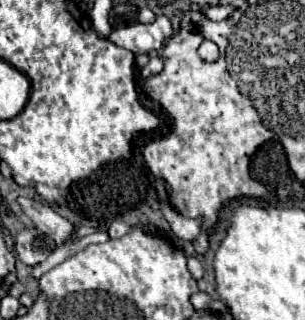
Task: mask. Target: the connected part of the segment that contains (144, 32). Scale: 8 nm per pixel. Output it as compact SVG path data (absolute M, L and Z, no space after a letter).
M157 16L153 24L133 24L121 30L115 30L113 42L123 44L133 54L148 54L163 47L165 40L173 34L171 20L167 16Z

